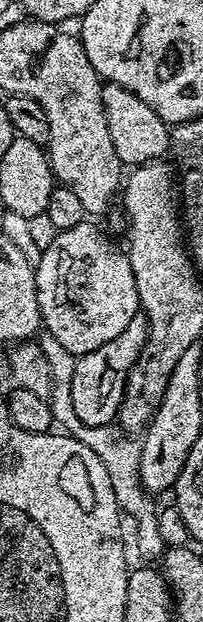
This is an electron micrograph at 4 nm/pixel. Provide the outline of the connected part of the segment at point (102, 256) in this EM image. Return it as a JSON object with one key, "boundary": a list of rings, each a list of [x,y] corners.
{"boundary":[[[84,221],[77,224],[75,228],[65,229],[56,233],[53,237],[52,244],[44,251],[39,252],[39,262],[34,264],[37,301],[39,302],[39,318],[42,326],[50,338],[61,341],[61,345],[65,345],[65,349],[69,349],[69,353],[76,357],[89,353],[93,349],[101,349],[101,345],[105,345],[105,341],[113,341],[113,337],[117,337],[117,333],[123,332],[125,325],[129,325],[129,321],[133,321],[133,317],[140,314],[141,311],[139,294],[137,293],[137,281],[133,277],[133,269],[131,268],[131,262],[129,261],[126,250],[120,244],[118,247],[101,228],[94,227],[91,223],[94,222]]]}

